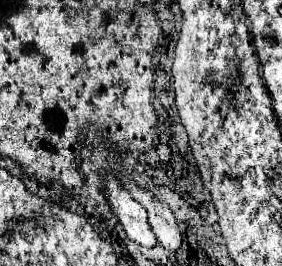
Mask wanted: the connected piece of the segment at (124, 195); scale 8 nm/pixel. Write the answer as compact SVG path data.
M102 173L106 177L106 191L108 191L108 201L118 217L118 221L122 223L126 235L136 241L138 245L144 247L154 247L156 245L156 235L148 223L148 215L146 209L136 203L132 199L132 195L128 191L124 191L114 177Z

